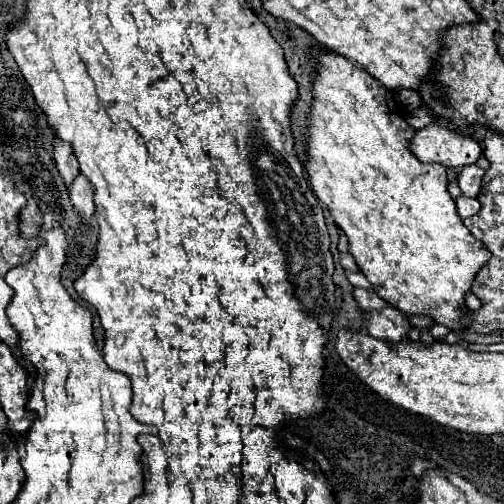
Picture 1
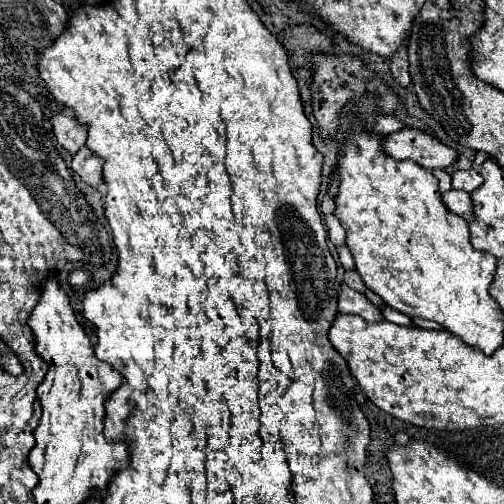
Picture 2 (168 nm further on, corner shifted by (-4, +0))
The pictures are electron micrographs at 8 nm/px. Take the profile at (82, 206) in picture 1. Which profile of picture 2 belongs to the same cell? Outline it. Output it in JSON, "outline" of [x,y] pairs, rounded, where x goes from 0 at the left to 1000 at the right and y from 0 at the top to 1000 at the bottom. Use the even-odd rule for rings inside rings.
{"outline":[[[167,290],[143,313],[143,337],[163,353],[167,365],[187,369],[187,373],[202,357],[202,325],[206,325],[206,317],[194,306],[187,306],[183,298],[171,298]]]}

